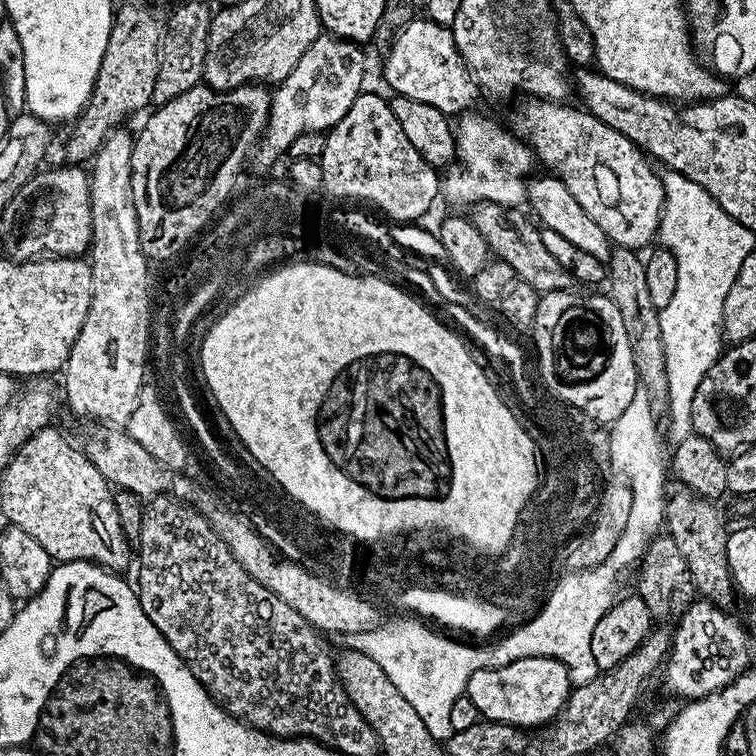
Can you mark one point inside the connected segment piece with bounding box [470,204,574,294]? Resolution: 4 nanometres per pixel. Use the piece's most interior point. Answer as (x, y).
(512, 239)

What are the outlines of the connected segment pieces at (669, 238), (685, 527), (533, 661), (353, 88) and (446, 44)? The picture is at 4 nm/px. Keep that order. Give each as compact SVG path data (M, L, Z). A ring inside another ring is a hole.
M665 171L662 179L664 209L660 215L658 240L670 250L670 254L674 254L678 262L678 290L674 290L670 306L659 309L659 313L668 379L666 405L668 404L668 416L672 419L673 437L679 438L692 432L692 403L698 382L702 382L722 351L726 294L730 294L730 286L734 286L734 278L738 278L738 270L746 254L750 254L754 246L754 233L746 230L742 222L730 218L730 214L726 214L726 210L722 210L722 206L718 206L718 202L714 202L714 198L710 198L710 194L706 194L702 186L698 186L698 182L690 182L690 178L670 171Z
M679 490L666 500L666 532L674 538L678 550L682 550L682 558L686 558L686 566L690 566L692 581L696 583L696 591L705 601L717 606L728 606L734 596L732 572L728 568L726 558L726 542L730 531L724 525L720 512L711 499L697 496L694 492Z
M553 656L542 658L518 658L518 662L474 670L468 679L466 695L478 706L481 717L498 724L512 724L515 728L535 729L556 719L564 709L568 694L574 685L566 666Z
M321 34L311 46L298 58L298 66L286 74L284 80L279 81L278 87L272 92L272 105L268 115L268 124L264 127L264 135L260 137L258 156L264 164L272 164L281 155L287 153L290 142L298 138L298 134L307 132L327 133L337 122L344 117L346 110L354 102L354 98L360 95L364 84L364 51L359 44L353 44L351 40L342 40L339 36Z
M414 18L405 28L395 33L394 39L387 49L388 57L384 60L384 80L397 96L405 96L414 102L426 102L426 106L434 106L434 110L442 110L445 114L464 114L476 100L478 85L471 72L464 66L464 59L456 49L451 27L435 24L427 18Z

